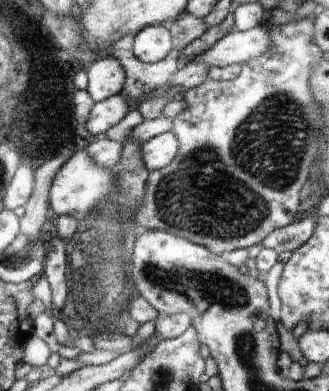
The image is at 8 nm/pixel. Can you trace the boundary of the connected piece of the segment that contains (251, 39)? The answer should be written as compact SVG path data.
M264 25L244 32L234 30L195 56L192 62L205 64L208 68L225 67L232 63L241 65L270 50L269 44L270 37Z

